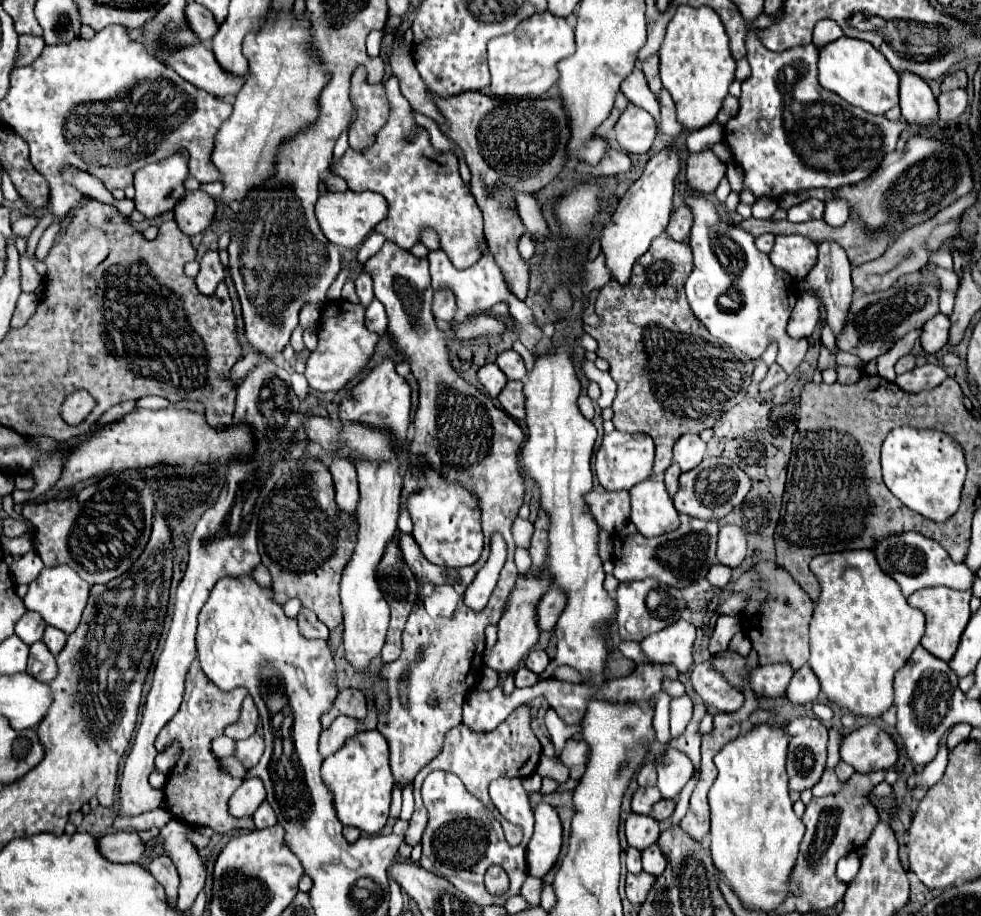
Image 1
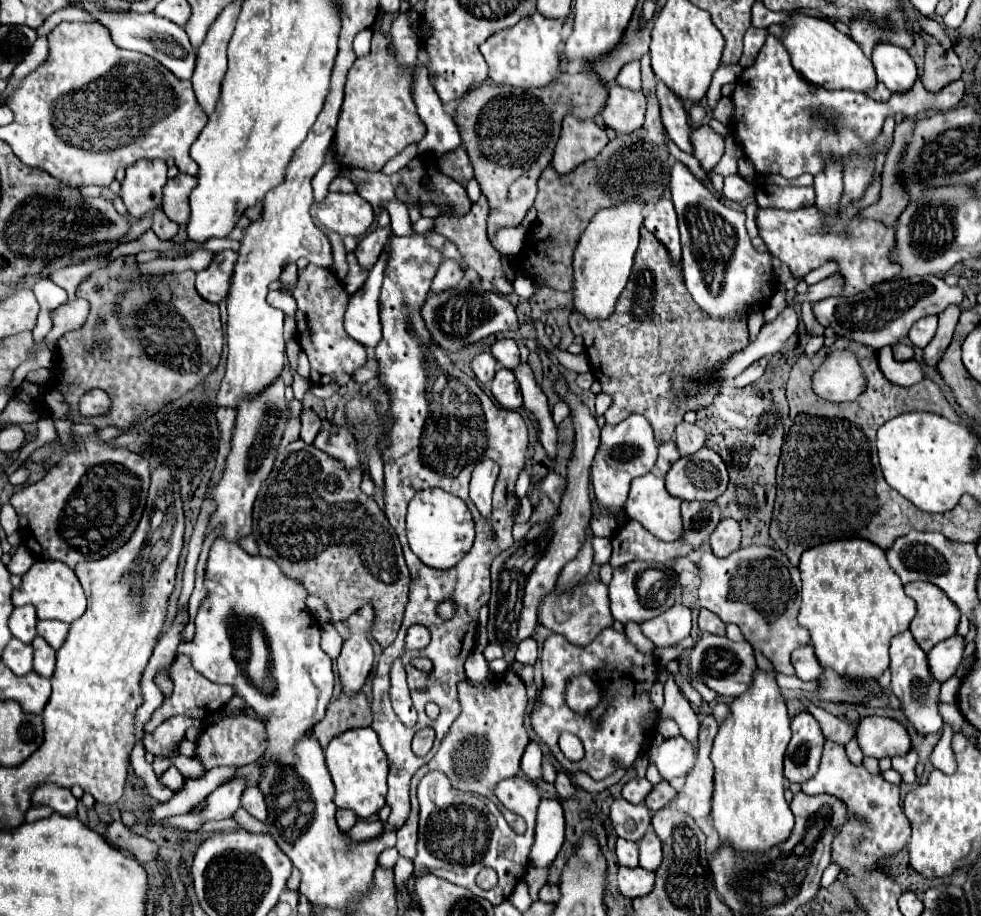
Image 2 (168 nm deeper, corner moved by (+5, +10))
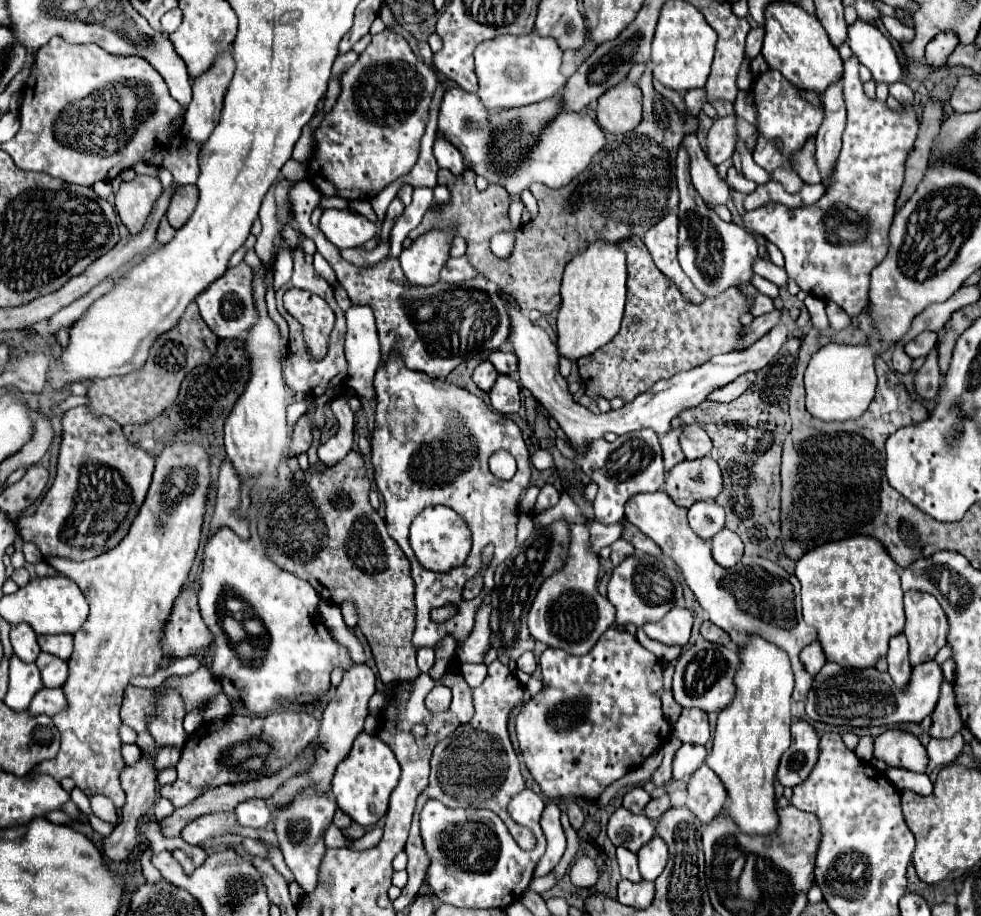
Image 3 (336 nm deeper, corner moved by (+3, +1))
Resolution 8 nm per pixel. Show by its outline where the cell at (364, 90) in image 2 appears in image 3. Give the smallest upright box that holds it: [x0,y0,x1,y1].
[308,29,436,201]

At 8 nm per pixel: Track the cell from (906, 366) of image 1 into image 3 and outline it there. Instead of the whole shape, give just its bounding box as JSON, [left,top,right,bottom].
[892,347,912,373]

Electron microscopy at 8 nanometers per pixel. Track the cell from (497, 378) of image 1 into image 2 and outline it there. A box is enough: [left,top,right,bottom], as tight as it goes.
[472,352,496,384]

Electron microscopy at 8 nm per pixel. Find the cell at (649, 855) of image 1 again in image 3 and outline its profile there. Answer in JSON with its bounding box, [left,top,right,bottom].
[638,835,668,881]

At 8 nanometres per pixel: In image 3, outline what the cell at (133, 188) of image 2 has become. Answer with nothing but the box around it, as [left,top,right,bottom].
[116,175,160,235]

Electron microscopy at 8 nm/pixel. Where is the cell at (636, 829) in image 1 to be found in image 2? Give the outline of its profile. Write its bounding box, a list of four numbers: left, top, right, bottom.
[610,800,650,842]

